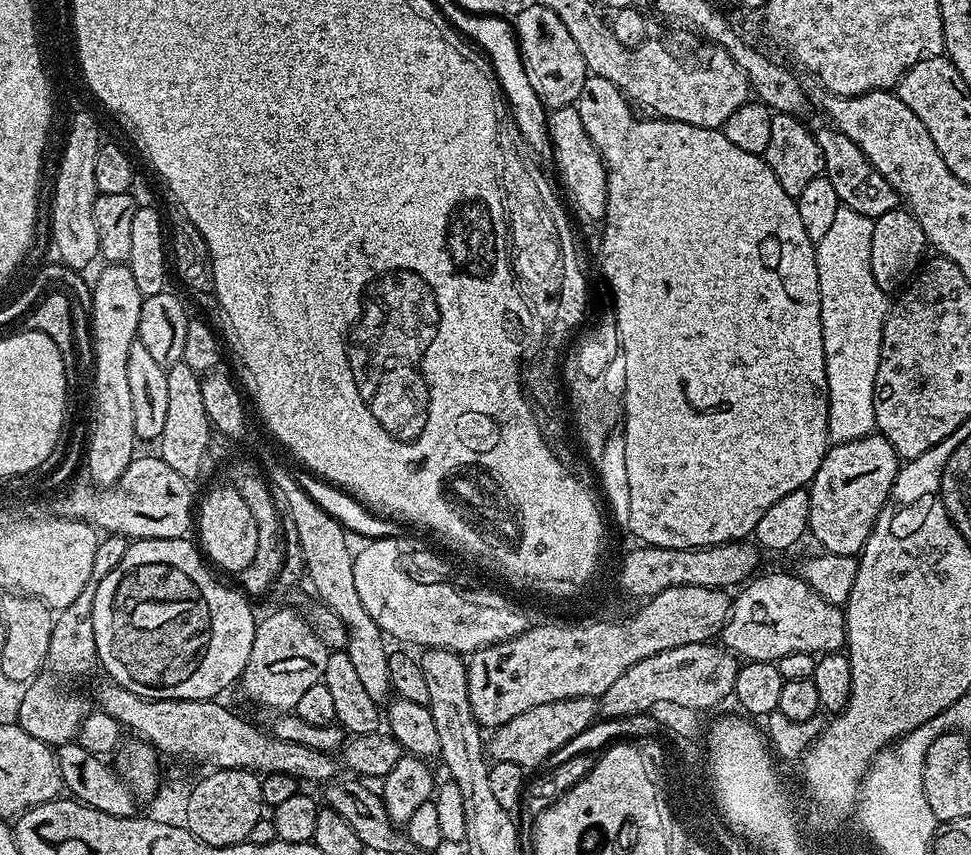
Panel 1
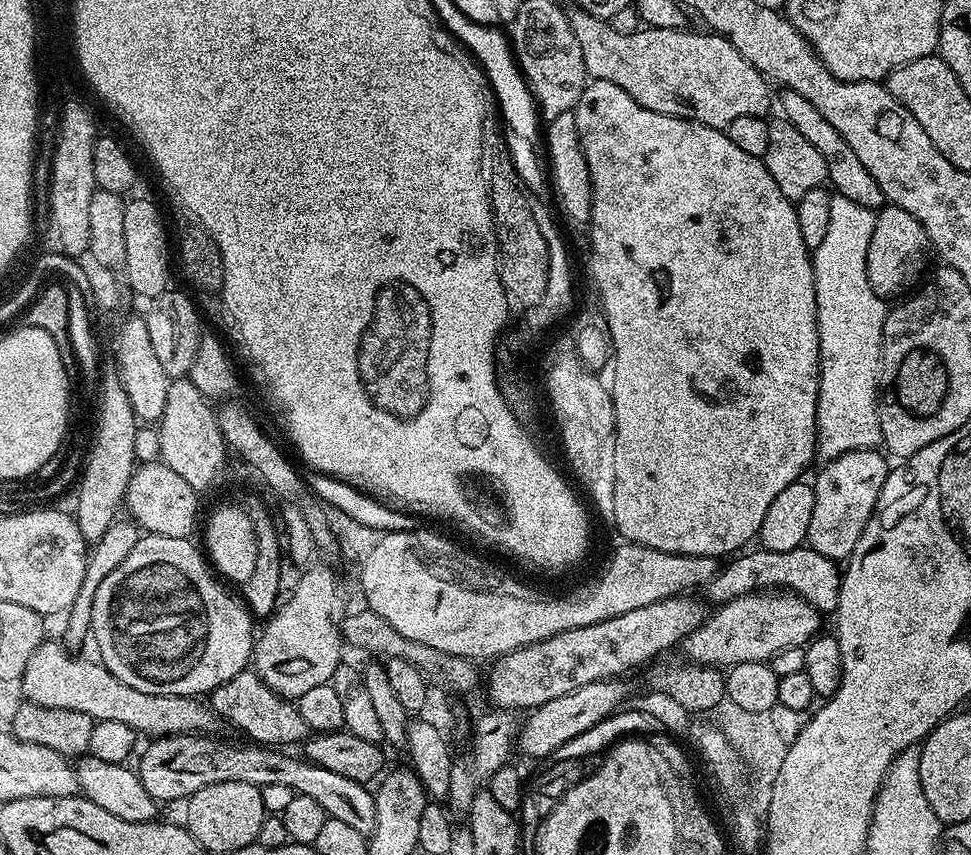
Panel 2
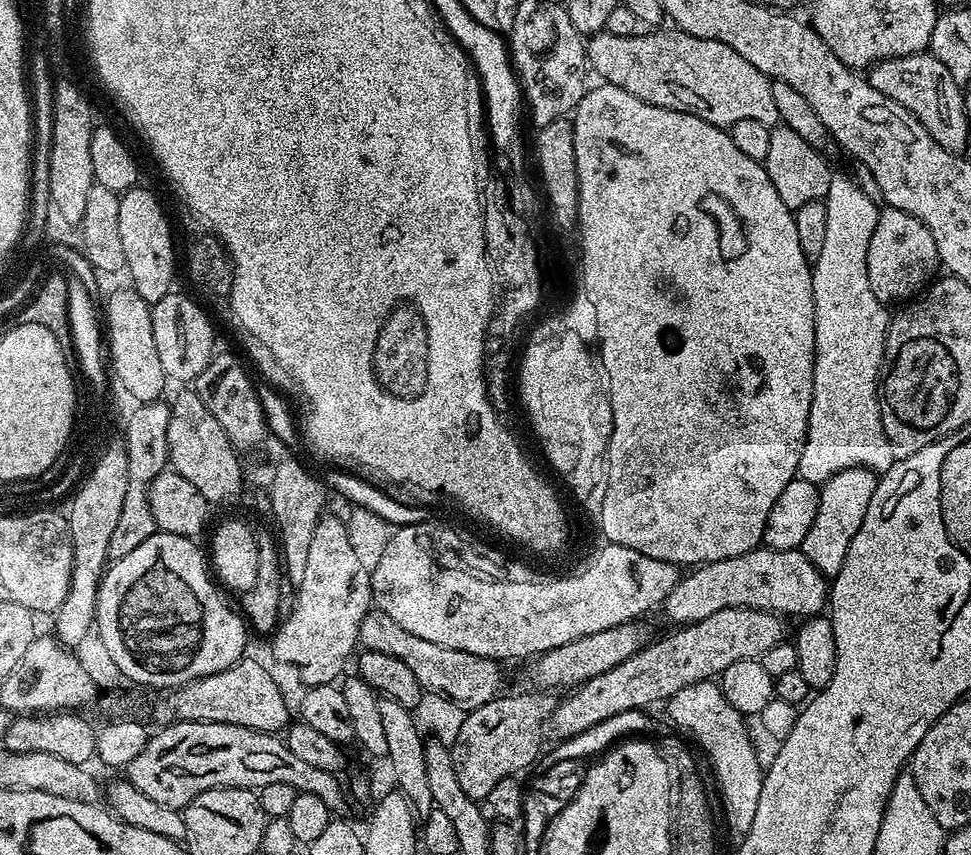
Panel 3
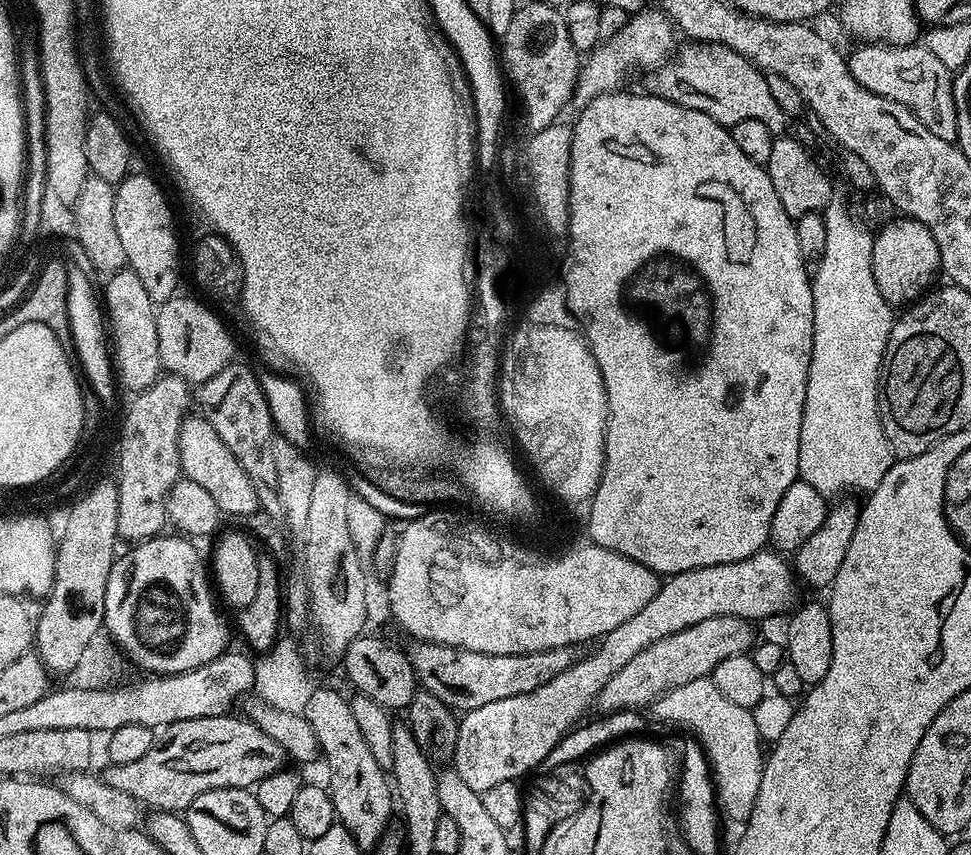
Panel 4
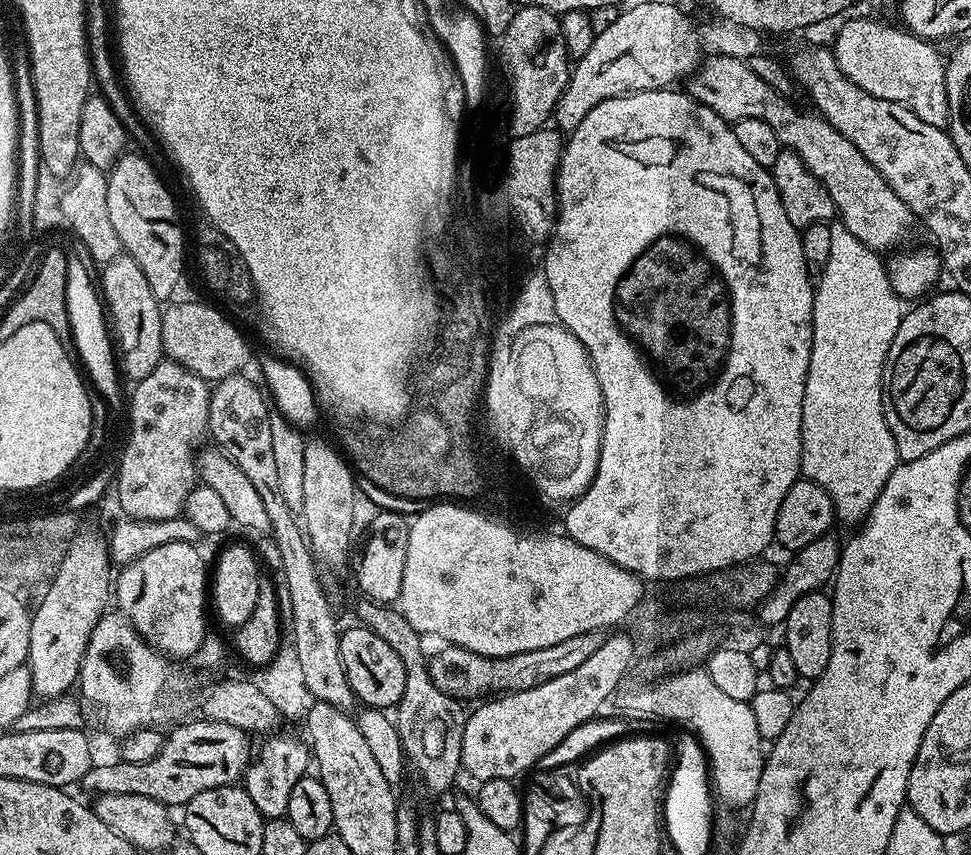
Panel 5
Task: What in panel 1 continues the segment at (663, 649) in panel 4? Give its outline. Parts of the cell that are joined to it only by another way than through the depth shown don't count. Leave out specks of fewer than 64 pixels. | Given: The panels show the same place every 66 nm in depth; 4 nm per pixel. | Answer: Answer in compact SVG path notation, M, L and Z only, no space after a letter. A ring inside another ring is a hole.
M768 572L759 576L747 581L731 601L728 620L722 629L722 644L729 652L745 661L775 662L786 654L823 654L845 647L846 629L841 605L826 602L826 598L819 596L799 574ZM579 696L558 702L546 702L510 718L510 722L500 725L491 733L486 744L486 752L493 761L514 762L520 768L531 770L543 765L555 751L565 746L575 736L587 730L598 716L598 704L593 697Z

